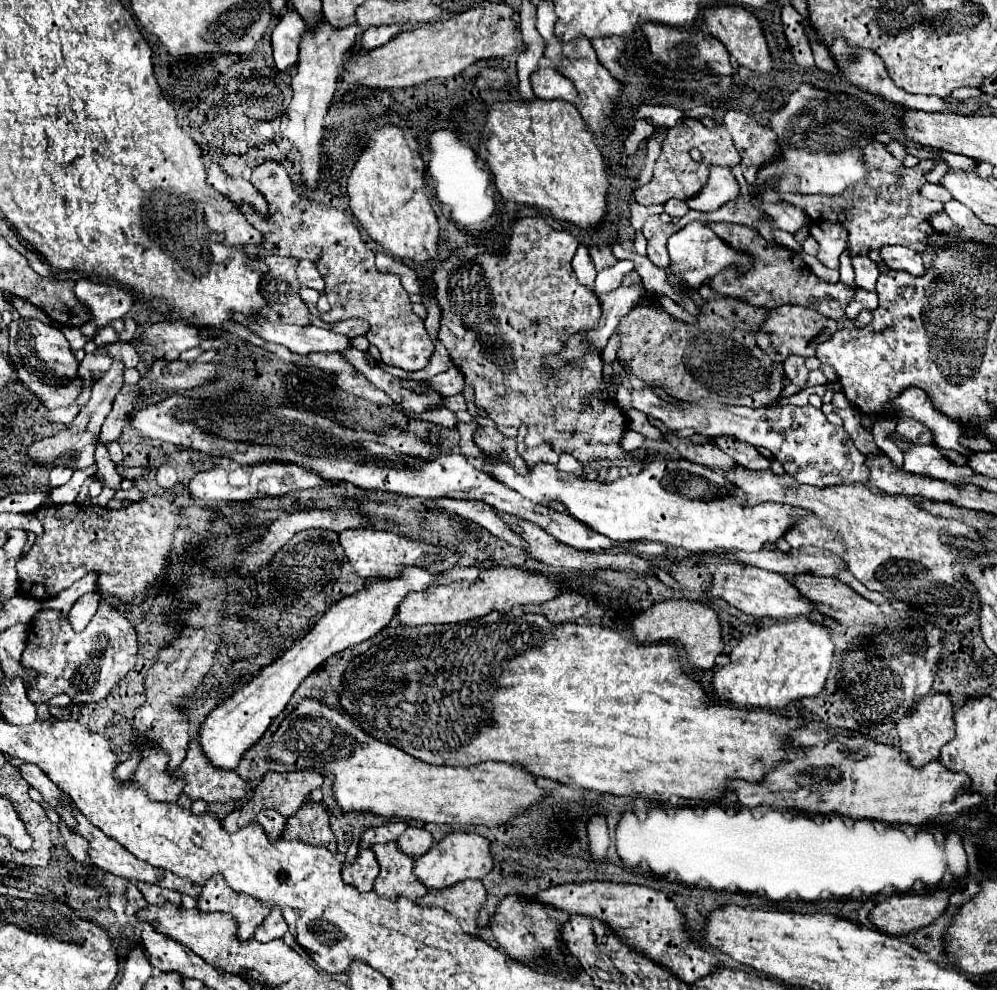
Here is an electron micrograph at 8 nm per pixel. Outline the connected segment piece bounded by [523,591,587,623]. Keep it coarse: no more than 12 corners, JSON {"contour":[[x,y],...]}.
{"contour":[[567,591],[543,605],[525,605],[551,623],[577,621],[587,601]]}

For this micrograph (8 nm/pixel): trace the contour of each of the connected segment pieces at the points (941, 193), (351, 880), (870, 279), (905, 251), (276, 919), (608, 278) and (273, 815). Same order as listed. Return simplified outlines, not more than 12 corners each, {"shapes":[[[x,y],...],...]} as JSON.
{"shapes":[[[937,183],[923,185],[923,195],[931,201],[947,203],[953,199]],[[359,849],[357,861],[343,867],[343,881],[361,893],[379,875],[375,853]],[[869,257],[851,259],[855,283],[875,291],[877,263]],[[883,247],[885,265],[921,277],[921,255],[909,247]],[[271,911],[257,927],[261,943],[281,939],[288,932],[285,919]],[[617,261],[597,273],[595,291],[611,291],[627,273],[635,271],[633,261]],[[265,811],[257,823],[269,839],[281,839],[285,819],[277,811]]]}

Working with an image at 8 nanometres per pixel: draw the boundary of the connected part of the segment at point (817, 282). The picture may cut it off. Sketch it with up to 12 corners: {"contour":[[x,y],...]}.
{"contour":[[711,223],[755,257],[747,275],[709,285],[751,305],[801,305],[843,319],[853,291],[819,279],[801,255],[737,223]]}

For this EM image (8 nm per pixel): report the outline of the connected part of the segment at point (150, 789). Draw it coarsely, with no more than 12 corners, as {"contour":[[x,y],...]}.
{"contour":[[147,751],[133,779],[151,801],[177,803],[183,781],[167,775],[167,755]]}

